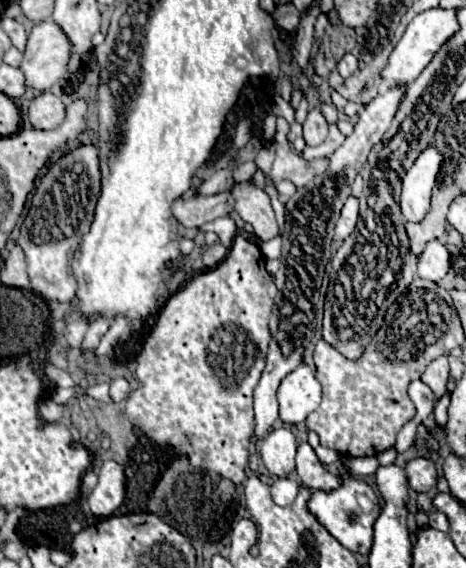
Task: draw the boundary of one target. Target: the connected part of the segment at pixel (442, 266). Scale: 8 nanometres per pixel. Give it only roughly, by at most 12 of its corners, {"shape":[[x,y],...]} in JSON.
{"shape":[[438,240],[418,256],[420,278],[438,282],[450,270],[450,254]]}

